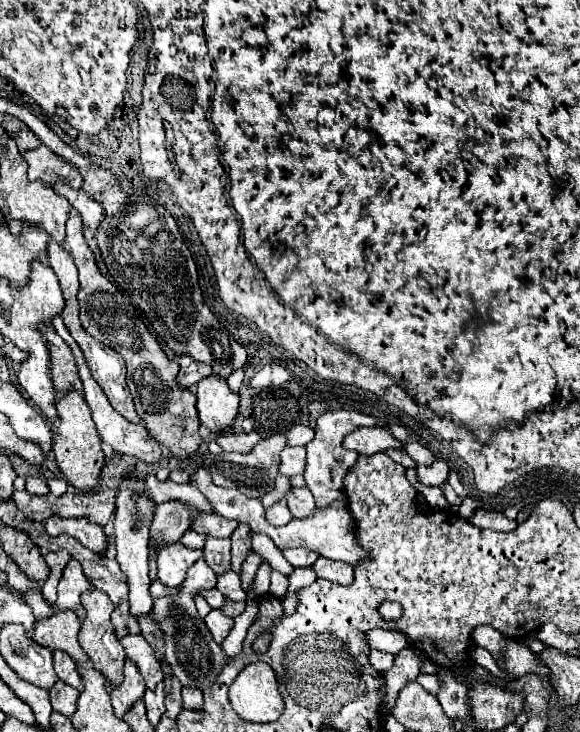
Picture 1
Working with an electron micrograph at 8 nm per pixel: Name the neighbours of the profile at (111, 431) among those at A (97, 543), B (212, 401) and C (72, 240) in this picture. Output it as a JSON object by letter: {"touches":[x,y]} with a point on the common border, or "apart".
{"A":"apart","B":"apart","C":{"touches":[149,433]}}

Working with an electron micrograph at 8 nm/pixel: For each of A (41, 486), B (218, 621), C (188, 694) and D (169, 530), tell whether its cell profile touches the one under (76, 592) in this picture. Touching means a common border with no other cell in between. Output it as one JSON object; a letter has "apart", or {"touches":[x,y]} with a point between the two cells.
{"A":"apart","B":"apart","C":"apart","D":"apart"}

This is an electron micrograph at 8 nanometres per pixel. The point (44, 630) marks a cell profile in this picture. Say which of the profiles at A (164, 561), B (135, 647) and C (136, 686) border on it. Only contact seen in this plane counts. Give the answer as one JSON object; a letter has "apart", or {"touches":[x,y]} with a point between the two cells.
{"A":"apart","B":"apart","C":"apart"}

